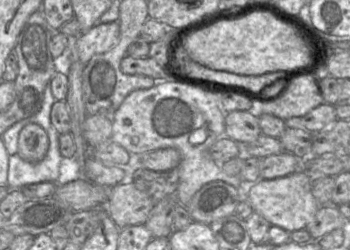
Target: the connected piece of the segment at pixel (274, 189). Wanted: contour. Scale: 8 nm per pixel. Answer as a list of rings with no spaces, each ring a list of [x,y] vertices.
[[[300,169],[285,177],[275,179],[260,179],[248,192],[248,203],[254,212],[261,215],[271,225],[278,226],[291,233],[306,229],[314,221],[320,208],[312,194],[312,177]]]

